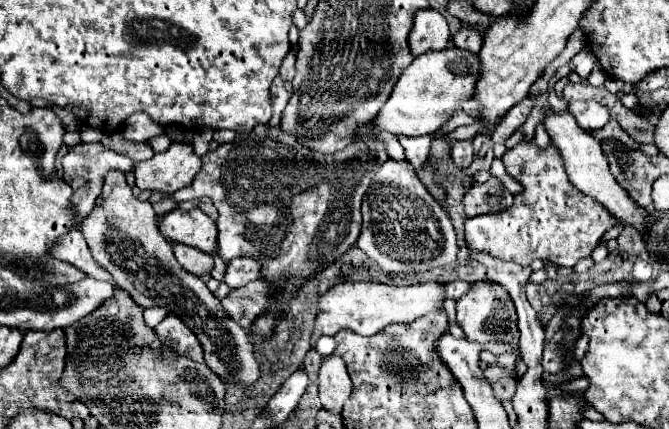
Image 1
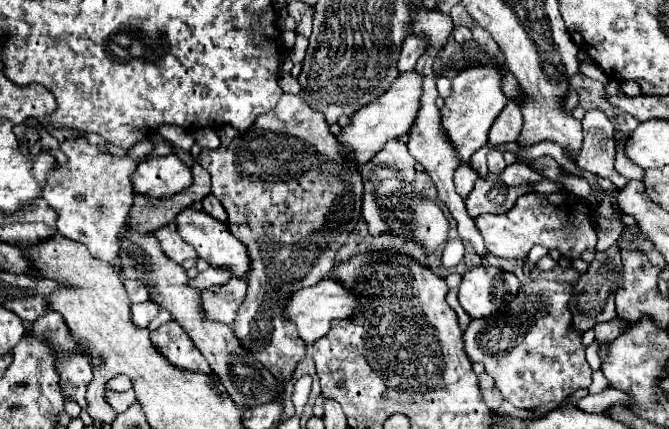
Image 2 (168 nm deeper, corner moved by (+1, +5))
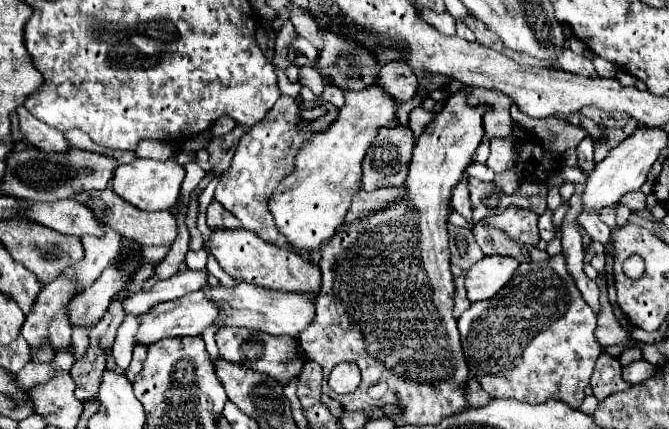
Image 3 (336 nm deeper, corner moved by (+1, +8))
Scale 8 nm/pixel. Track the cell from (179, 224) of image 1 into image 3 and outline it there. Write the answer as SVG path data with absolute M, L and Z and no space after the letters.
M214 228L212 236L206 242L206 248L214 254L220 268L228 272L234 280L272 290L316 290L316 294L320 292L320 270L316 268L316 264L308 262L304 256L296 252L280 250L278 246L264 242L262 238L256 238L256 234L246 232L242 228Z

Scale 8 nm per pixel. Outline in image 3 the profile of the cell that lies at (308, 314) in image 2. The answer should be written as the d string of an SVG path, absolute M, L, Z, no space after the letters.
M238 282L236 290L230 292L226 286L206 286L206 294L218 302L220 306L220 318L216 320L218 324L224 326L236 326L236 328L250 328L250 330L262 330L274 336L286 334L286 336L300 336L302 330L312 324L316 316L316 294L312 292L280 292L280 290L270 290L270 288L258 288L246 282Z

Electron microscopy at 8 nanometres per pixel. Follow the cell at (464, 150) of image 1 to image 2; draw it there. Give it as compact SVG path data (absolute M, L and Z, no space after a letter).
M456 171L454 173L454 185L456 185L456 191L462 199L466 199L468 193L474 189L476 179L478 179L478 175L474 171Z

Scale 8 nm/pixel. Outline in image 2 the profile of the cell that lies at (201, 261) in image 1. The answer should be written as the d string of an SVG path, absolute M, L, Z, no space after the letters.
M174 221L158 227L154 231L154 235L160 241L160 247L164 251L164 255L176 263L182 263L184 259L196 259L196 251L192 245L188 245L180 235L178 235L178 227Z

